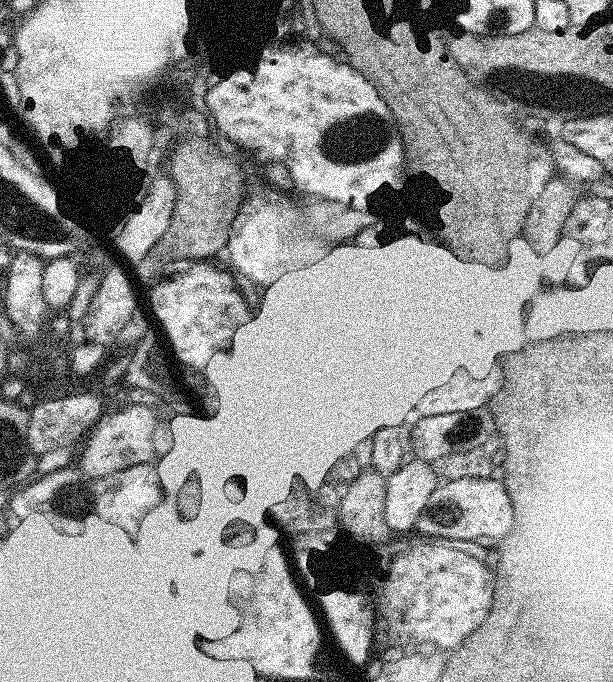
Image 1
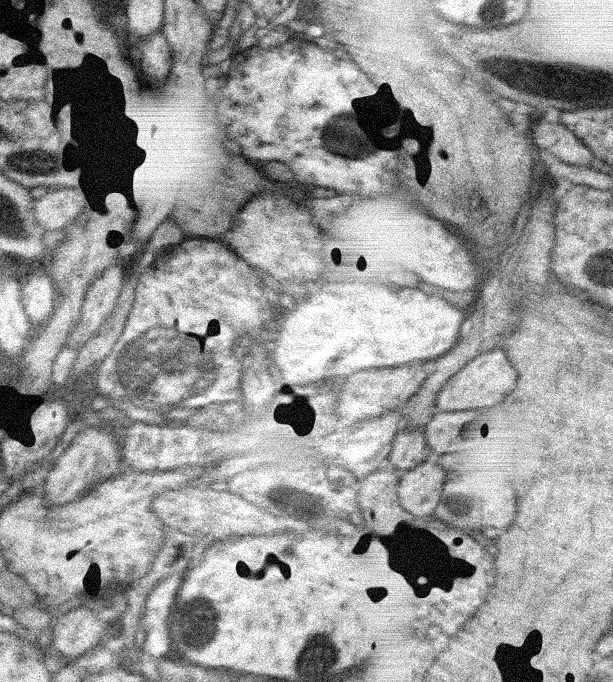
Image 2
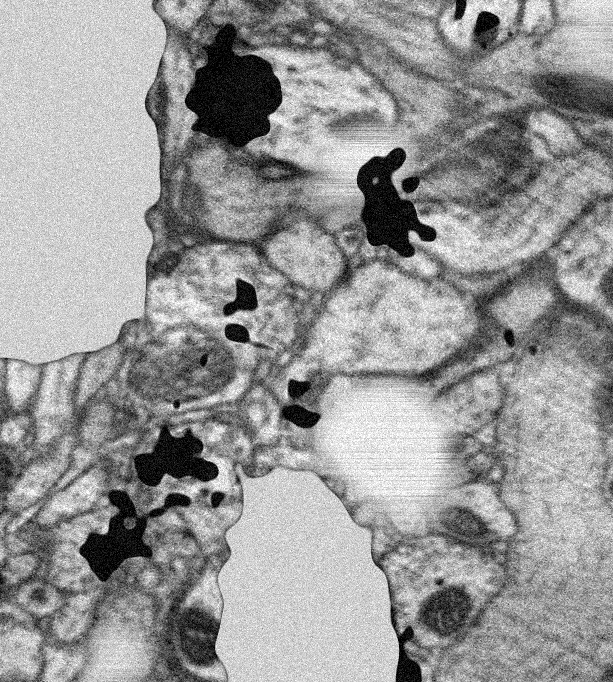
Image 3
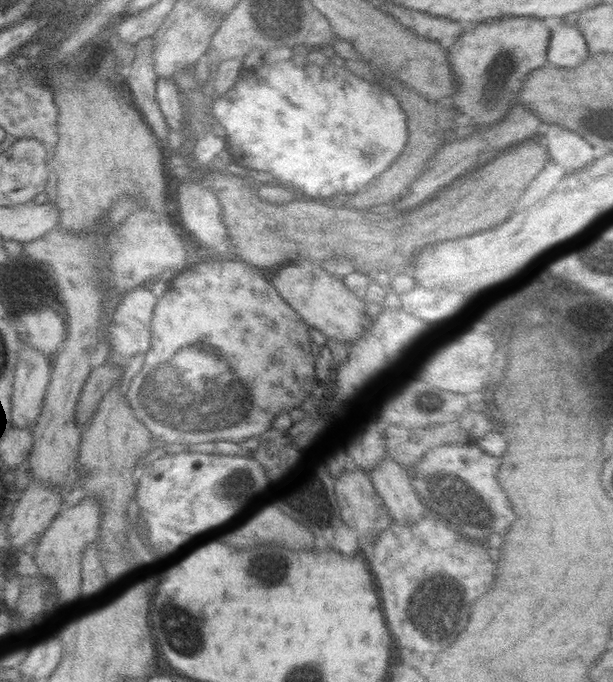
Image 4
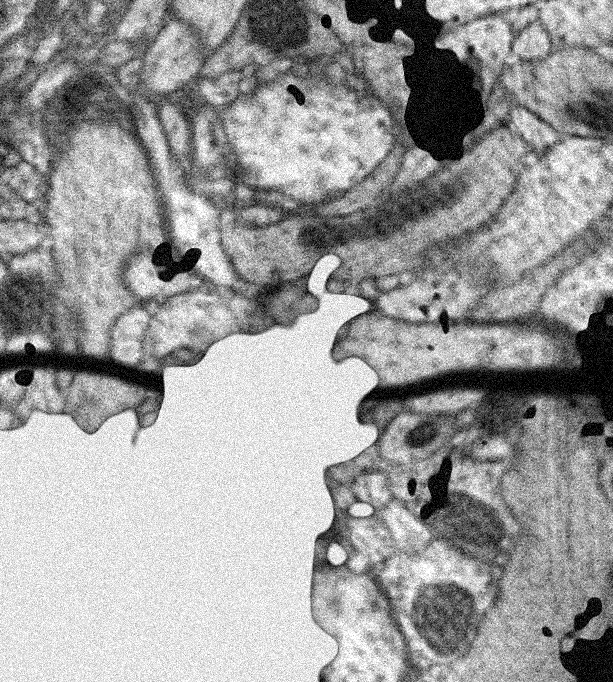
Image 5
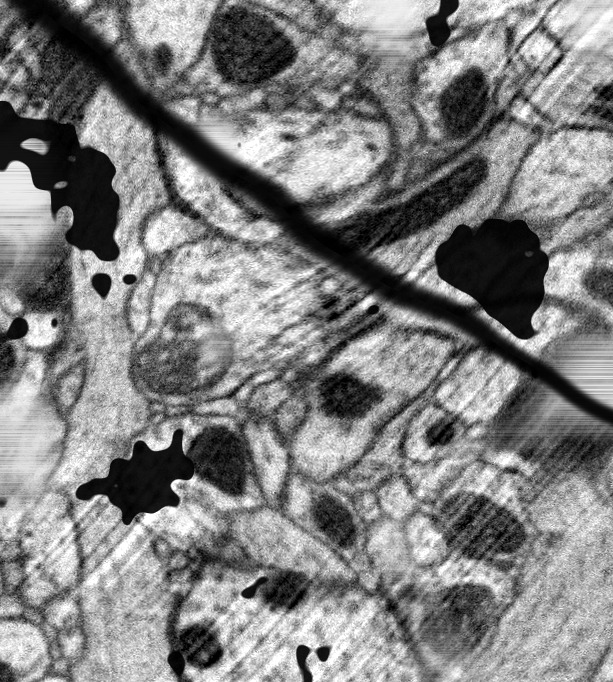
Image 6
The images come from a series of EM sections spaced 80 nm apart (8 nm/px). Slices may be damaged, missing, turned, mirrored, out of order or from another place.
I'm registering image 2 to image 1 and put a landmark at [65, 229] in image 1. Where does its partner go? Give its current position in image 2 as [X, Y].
[46, 235]

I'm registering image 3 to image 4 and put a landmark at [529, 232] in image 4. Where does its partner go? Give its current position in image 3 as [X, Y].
[522, 208]

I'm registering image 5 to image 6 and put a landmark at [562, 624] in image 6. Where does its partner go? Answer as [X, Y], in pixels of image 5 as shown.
[538, 644]

